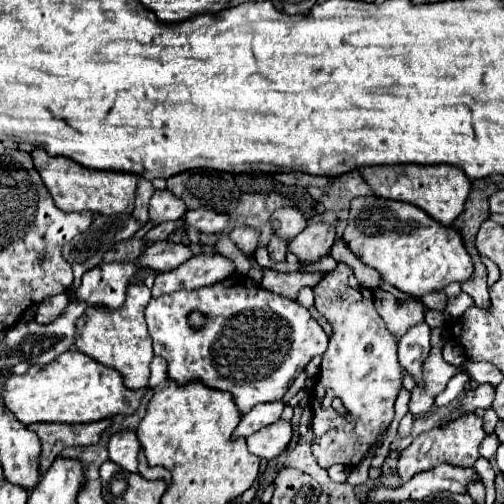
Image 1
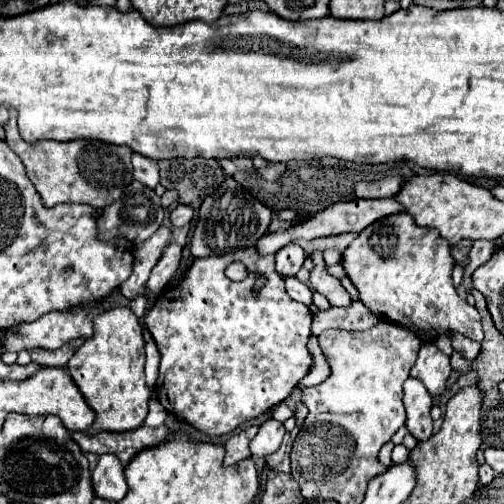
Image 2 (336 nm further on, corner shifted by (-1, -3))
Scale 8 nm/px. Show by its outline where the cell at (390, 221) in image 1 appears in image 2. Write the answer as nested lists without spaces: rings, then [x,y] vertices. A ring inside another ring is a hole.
[[[402,211],[374,221],[344,251],[342,265],[360,293],[360,301],[388,321],[432,339],[446,331],[458,331],[474,341],[484,337],[478,311],[462,301],[452,285],[450,245],[436,229],[418,227],[412,215]]]

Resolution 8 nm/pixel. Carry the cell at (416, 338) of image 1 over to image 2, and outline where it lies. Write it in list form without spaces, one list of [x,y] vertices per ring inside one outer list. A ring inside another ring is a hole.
[[[408,377],[404,383],[404,407],[406,407],[406,427],[418,439],[426,441],[432,435],[432,395],[420,383],[420,379]]]

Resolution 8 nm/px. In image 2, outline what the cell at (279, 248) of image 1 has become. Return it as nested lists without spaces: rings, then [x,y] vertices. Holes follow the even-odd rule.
[[[286,277],[286,291],[292,299],[304,303],[304,305],[310,305],[312,303],[312,291],[298,279],[298,277]]]

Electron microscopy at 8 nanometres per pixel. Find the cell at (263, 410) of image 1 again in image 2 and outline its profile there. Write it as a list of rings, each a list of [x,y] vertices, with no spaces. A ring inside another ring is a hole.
[[[250,425],[238,433],[234,433],[228,441],[226,441],[226,457],[224,457],[224,465],[236,465],[238,461],[250,457],[250,449],[248,443],[250,439],[258,433],[258,425]]]

